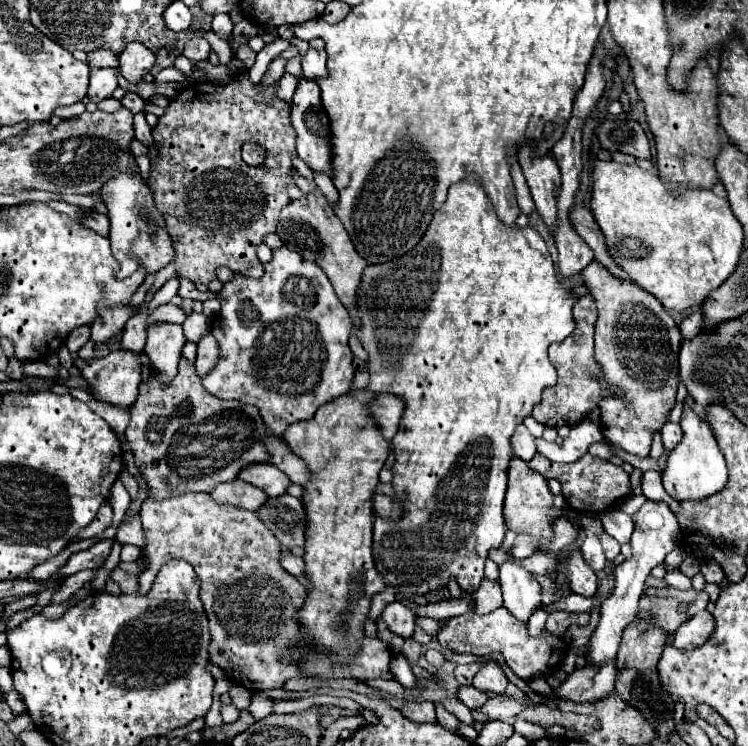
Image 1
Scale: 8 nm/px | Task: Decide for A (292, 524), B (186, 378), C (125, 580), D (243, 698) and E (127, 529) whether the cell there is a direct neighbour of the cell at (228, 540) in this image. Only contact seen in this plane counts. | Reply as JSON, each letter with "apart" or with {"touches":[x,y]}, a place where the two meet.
{"A":{"touches":[267,528]},"B":{"touches":[177,496]},"C":{"touches":[138,584]},"D":{"touches":[242,686]},"E":{"touches":[143,531]}}

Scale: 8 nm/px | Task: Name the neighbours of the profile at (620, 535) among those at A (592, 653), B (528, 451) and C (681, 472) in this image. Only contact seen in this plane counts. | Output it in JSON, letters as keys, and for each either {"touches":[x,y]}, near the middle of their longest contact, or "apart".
{"A":{"touches":[632,530]},"B":"apart","C":"apart"}

